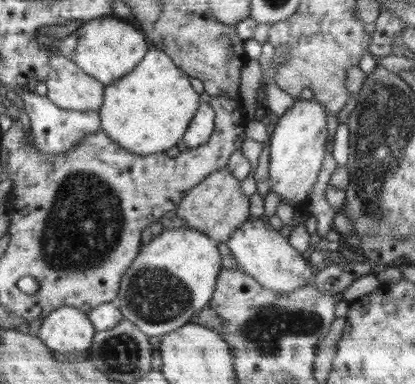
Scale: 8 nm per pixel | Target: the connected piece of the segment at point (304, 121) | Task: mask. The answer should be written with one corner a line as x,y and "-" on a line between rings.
297,98
278,119
269,139
269,182
271,192
279,194
291,208
307,207
308,194
316,183
319,171
326,155
326,143
329,137
326,112
322,104
314,98

